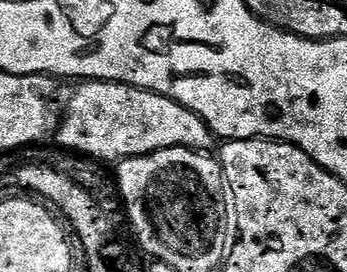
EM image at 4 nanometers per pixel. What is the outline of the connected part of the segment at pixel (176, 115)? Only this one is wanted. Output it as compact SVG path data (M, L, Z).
M86 80L69 97L69 106L64 106L63 116L60 118L55 141L77 155L91 157L102 163L120 163L129 157L138 157L154 153L160 149L171 147L183 147L198 151L212 150L215 144L213 132L209 130L209 124L195 111L175 103L158 93L152 93L146 89L136 89L134 85L121 85L118 81L90 81Z

